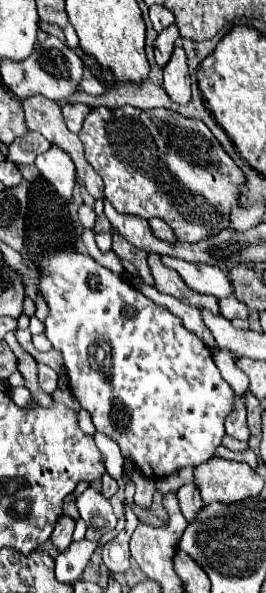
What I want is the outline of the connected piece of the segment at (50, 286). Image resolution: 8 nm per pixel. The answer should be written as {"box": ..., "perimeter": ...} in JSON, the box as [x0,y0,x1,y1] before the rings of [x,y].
{"box":[38,249,234,479],"perimeter":[[[54,249],[44,253],[38,259],[38,273],[40,273],[40,293],[44,297],[44,301],[48,303],[48,317],[44,321],[46,325],[46,337],[50,339],[52,347],[58,349],[64,357],[64,365],[66,365],[66,375],[68,375],[68,383],[70,389],[74,393],[74,397],[80,401],[82,409],[86,409],[92,415],[92,423],[96,427],[96,431],[108,435],[112,441],[116,441],[122,449],[124,457],[130,457],[132,463],[150,479],[160,479],[166,475],[172,475],[188,465],[200,465],[204,461],[208,461],[216,447],[220,445],[224,433],[224,419],[226,415],[232,411],[232,401],[234,401],[234,391],[230,389],[230,385],[222,379],[218,367],[212,361],[212,353],[210,349],[190,331],[184,329],[182,321],[172,315],[166,307],[160,307],[156,303],[152,303],[148,297],[144,297],[140,291],[136,291],[132,285],[128,285],[126,281],[122,281],[118,275],[114,275],[112,271],[108,271],[106,267],[102,267],[100,263],[96,263],[90,255],[78,253],[74,249]]]}

